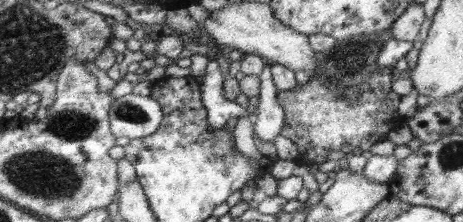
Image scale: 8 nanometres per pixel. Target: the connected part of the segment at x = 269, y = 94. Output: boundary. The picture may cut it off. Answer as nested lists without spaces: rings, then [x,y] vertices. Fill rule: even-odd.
[[[265,61],[265,68],[259,74],[259,103],[257,103],[257,115],[253,119],[252,127],[256,137],[274,143],[274,138],[283,129],[285,113],[283,106],[277,101],[279,89],[275,86],[271,75],[272,64]]]

